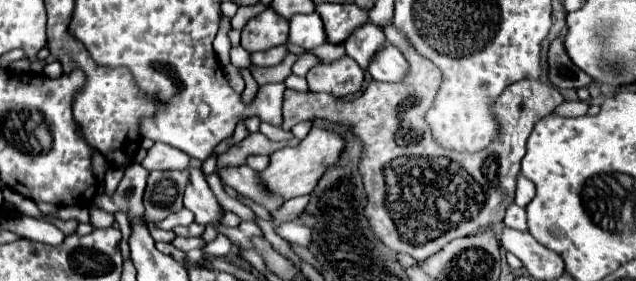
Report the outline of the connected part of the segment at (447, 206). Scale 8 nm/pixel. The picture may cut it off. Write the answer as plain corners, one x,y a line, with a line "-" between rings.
388,23
384,27
384,33
386,39
402,51
402,55
410,65
408,73
398,83
370,83
364,89
364,93
350,103
342,103
326,93
298,93
294,89
286,89
284,121
280,127
284,131
290,131
296,123
312,117
326,117
332,121
344,121
352,125
352,131
362,139
366,149
362,159
362,179
368,193
366,217
370,225
374,225
374,231
390,249
398,253
408,253
414,259
426,259
436,251
440,251
452,239
472,235
504,219
506,207
514,201
516,175
520,171
520,159
526,153
526,137
532,133
532,127
542,117
550,115
554,107
560,105
564,99
558,93
558,89
534,79
522,79
518,83
512,83
500,93
500,97
496,97
492,105
492,113
498,123
498,137
494,137
494,141
486,149
476,153
458,153
444,149
434,141
430,127
426,123
426,111
434,105
438,89
442,85
442,71
412,47
410,41
404,37
404,33
396,29
396,25

